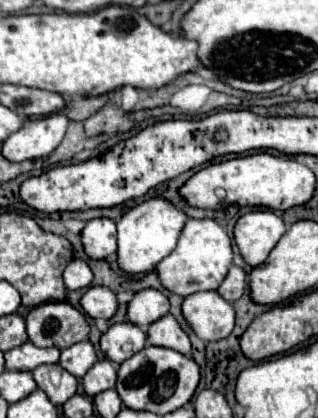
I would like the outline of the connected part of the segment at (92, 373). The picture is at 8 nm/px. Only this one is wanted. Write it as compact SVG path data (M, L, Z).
M102 359L98 361L82 379L82 385L86 389L88 397L94 397L106 389L112 389L116 385L116 367L112 361Z

